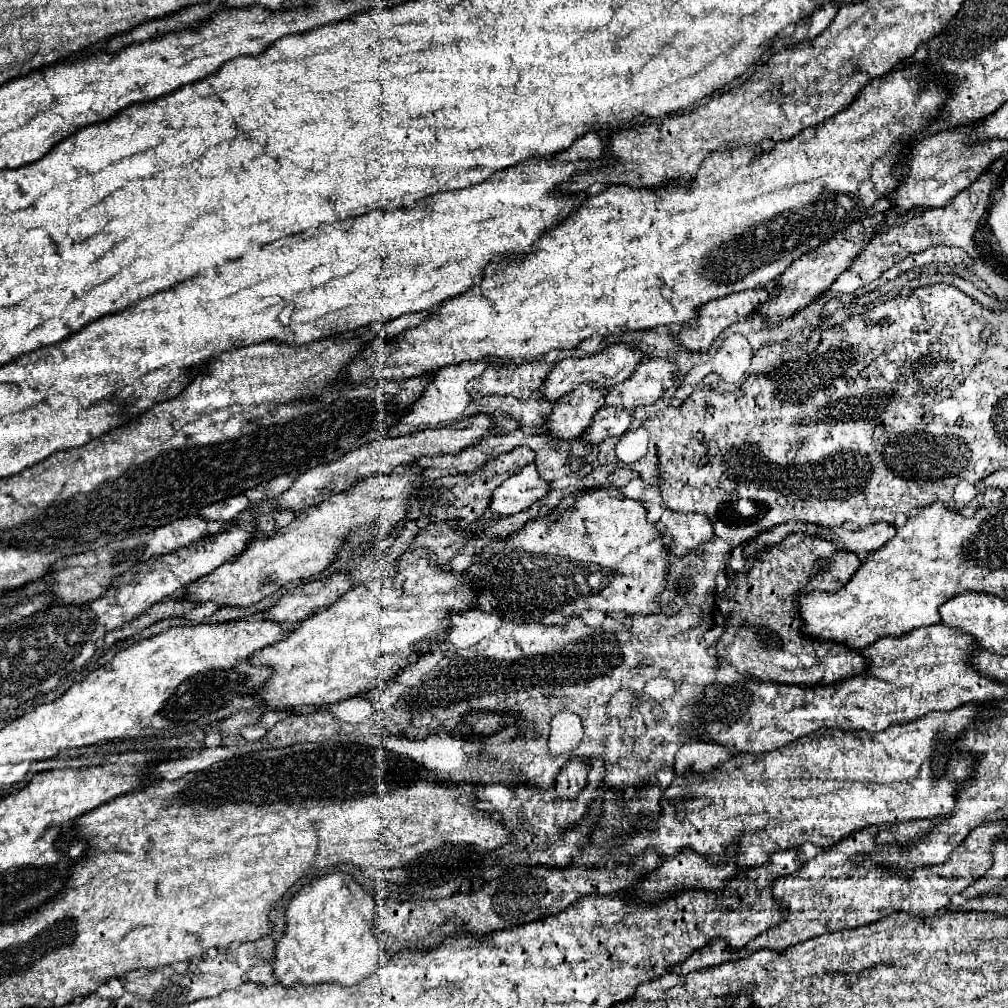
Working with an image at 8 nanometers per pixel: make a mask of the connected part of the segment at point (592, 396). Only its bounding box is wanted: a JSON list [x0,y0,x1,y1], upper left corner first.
[546,384,606,440]

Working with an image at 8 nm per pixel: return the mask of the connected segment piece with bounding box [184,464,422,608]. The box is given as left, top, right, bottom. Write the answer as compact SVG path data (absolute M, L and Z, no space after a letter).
M410 464L410 468L395 468L392 474L364 478L350 488L332 494L328 500L296 512L294 520L276 530L272 536L254 532L240 556L226 560L222 566L218 566L218 570L192 582L184 590L184 598L198 604L216 602L218 606L232 608L252 606L292 580L310 578L326 570L354 526L372 526L378 522L380 534L388 535L394 524L406 514L406 496L420 486L420 472L414 464Z

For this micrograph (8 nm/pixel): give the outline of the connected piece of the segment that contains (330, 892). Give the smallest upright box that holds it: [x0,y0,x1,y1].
[274,872,380,986]

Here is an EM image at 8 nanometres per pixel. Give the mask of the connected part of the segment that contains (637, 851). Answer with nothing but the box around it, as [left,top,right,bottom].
[612,704,982,868]

